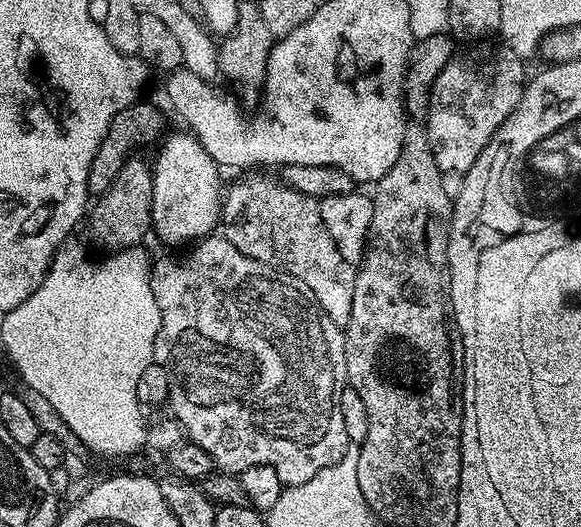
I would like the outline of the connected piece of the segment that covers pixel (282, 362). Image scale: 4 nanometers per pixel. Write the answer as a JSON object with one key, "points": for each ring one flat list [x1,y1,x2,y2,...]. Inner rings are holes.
{"points":[[223,235,202,237,192,247,186,248,178,257,161,257,152,262,149,271,151,291,155,291,155,303,159,303,161,312,161,326,159,335,153,344,153,359,161,365,169,376,168,404,173,405,172,416,185,430,188,440,192,444,203,447,213,459,218,470,228,474,239,475,247,471,247,467,275,467,282,486,288,487,307,483,307,479,315,479,323,467,331,463,339,463,343,459,345,450,350,448,351,442,347,435,347,427,343,427,343,411,341,410,341,396,347,388,345,376,345,335,342,326,325,314,317,301,316,295,295,275,285,273,281,269,271,267,267,263,259,263,259,259,251,259,239,251]]}

